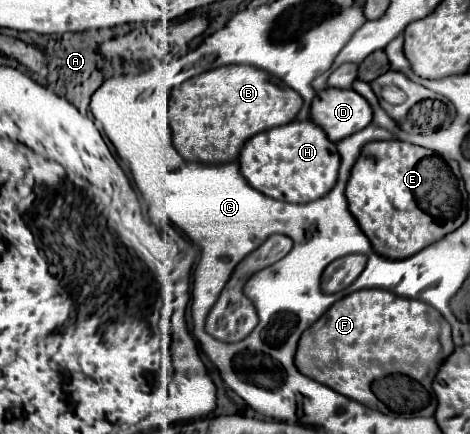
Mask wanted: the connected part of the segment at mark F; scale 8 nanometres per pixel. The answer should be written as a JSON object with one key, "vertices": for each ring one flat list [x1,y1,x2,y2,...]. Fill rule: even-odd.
{"vertices":[[374,288,374,290,352,292,342,300,334,302,334,306,330,306,328,312,324,312,320,320,302,334,296,352,296,368,304,376,320,384,326,384,334,392,348,396,350,400,356,400,382,414,432,416,436,410,432,380,442,360,446,360,450,352,454,352,450,324,444,320,444,316,438,310,420,300,402,298,388,290]]}

